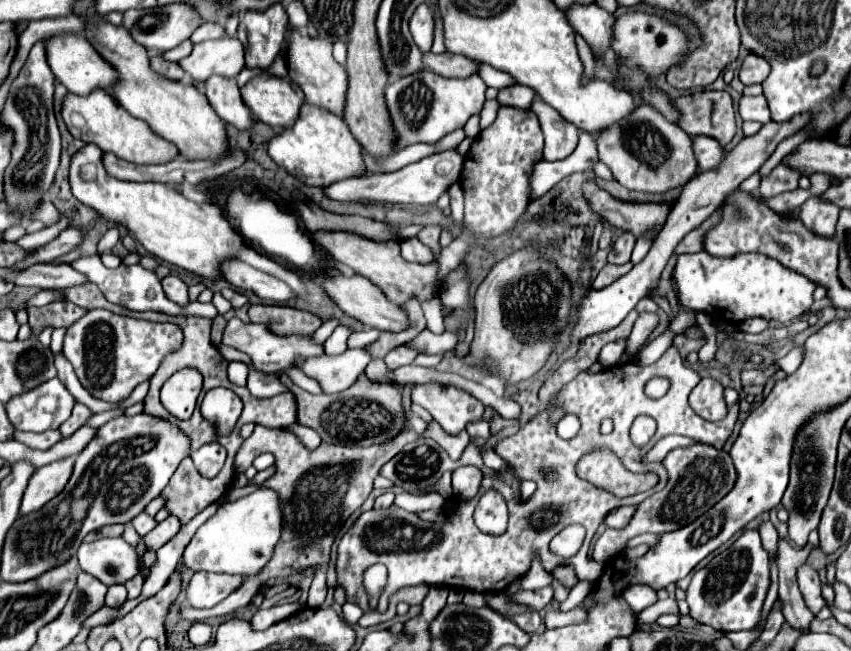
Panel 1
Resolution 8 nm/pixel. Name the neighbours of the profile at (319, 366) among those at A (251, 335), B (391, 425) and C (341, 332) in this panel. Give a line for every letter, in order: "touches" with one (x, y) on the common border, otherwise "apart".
A: touches (306, 357)
B: touches (346, 388)
C: touches (335, 354)

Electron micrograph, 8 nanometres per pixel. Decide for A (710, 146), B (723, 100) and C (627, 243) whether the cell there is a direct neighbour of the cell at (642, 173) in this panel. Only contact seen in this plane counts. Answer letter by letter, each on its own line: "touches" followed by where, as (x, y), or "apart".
A: touches (695, 155)
B: touches (685, 131)
C: apart

